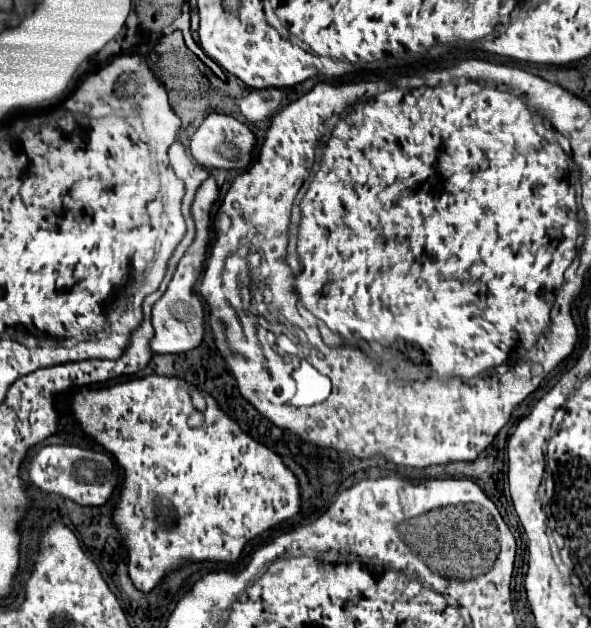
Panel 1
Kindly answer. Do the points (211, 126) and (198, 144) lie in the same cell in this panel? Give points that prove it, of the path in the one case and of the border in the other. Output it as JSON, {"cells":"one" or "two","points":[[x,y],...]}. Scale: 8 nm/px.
{"cells":"one","points":[[217,134]]}

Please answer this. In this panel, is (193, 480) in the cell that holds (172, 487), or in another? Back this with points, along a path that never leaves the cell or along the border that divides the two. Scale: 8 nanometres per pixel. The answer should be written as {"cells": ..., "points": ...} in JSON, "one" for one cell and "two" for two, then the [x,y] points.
{"cells":"one","points":[[175,482]]}

